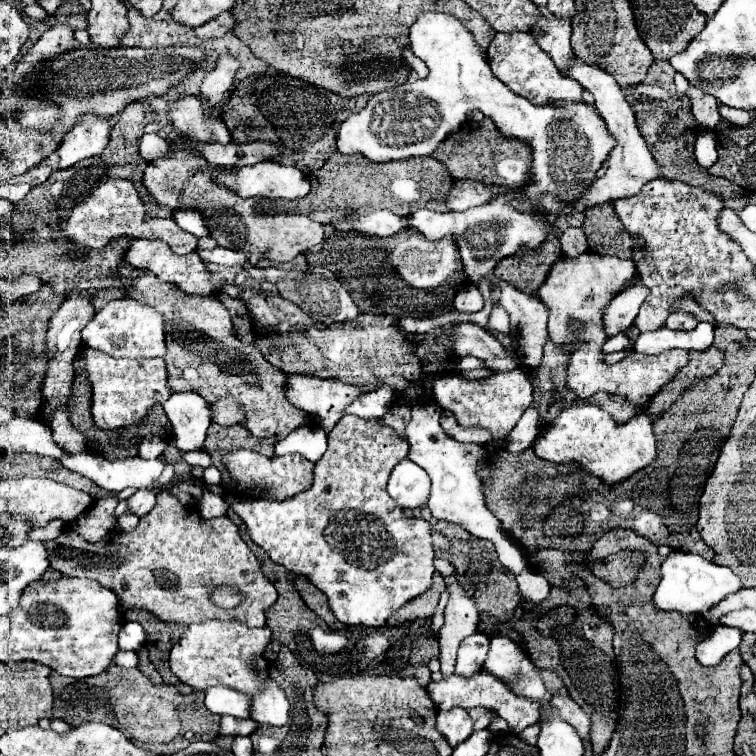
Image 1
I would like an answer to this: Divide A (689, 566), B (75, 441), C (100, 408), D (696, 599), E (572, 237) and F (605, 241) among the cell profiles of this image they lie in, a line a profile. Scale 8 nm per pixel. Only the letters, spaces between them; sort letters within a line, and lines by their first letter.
A D
B
C
E
F

